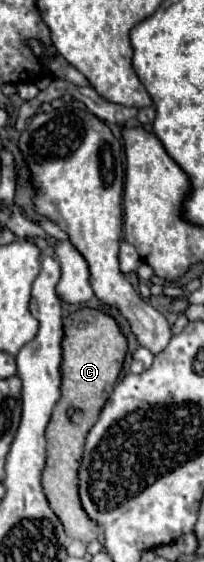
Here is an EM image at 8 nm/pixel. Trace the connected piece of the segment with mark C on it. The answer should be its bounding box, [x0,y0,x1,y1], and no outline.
[43,308,127,542]

